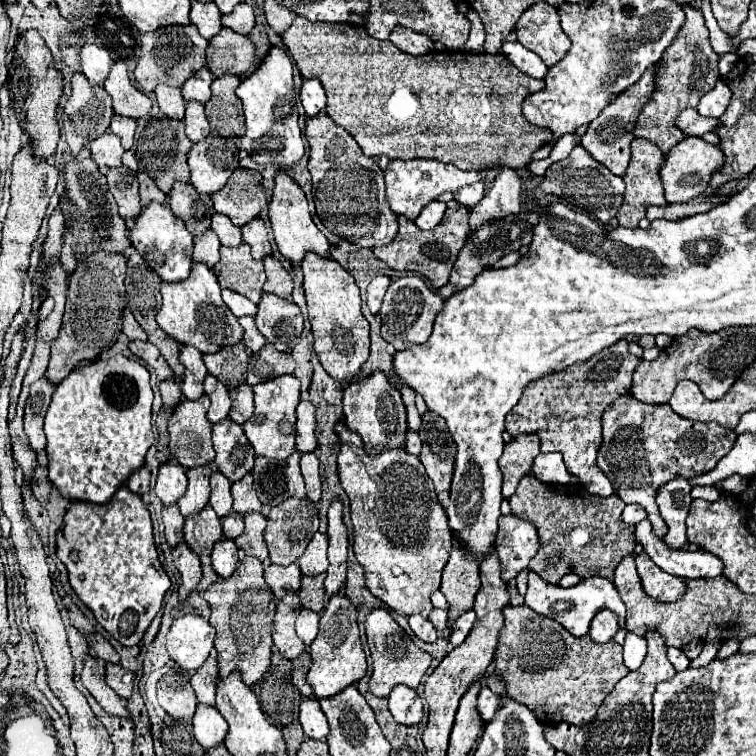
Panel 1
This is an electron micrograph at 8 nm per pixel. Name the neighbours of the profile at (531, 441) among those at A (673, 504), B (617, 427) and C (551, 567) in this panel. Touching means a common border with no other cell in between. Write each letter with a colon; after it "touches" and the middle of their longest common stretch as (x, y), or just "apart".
A: apart
B: apart
C: touches (517, 485)

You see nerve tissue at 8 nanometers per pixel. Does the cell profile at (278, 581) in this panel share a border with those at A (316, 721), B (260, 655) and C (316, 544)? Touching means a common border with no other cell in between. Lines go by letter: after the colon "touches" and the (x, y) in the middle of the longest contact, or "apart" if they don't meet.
A: apart
B: touches (268, 584)
C: touches (299, 568)

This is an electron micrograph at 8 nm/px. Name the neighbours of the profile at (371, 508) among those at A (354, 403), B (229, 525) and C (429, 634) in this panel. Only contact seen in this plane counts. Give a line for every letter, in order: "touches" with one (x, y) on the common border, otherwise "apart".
A: touches (363, 444)
B: apart
C: touches (419, 614)

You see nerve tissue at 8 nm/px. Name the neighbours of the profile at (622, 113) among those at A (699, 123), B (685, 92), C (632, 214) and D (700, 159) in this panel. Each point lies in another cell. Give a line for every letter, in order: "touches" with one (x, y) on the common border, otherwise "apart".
A: apart
B: touches (647, 102)
C: touches (629, 156)
D: apart

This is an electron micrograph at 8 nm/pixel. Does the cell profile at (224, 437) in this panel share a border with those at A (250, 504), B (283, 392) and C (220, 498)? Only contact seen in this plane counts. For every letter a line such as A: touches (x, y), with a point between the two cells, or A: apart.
A: touches (241, 478)
B: touches (248, 441)
C: touches (224, 475)

